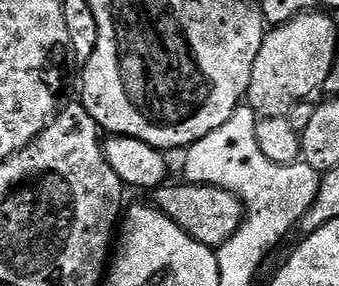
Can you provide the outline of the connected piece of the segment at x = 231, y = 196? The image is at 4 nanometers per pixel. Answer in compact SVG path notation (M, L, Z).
M166 182L151 192L152 207L163 213L173 227L190 236L197 244L202 244L206 250L220 248L223 242L227 242L227 238L236 234L245 219L245 210L241 206L241 199L234 192L206 184L173 183Z

